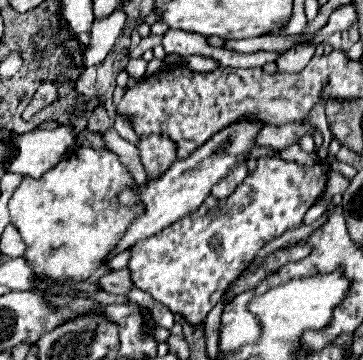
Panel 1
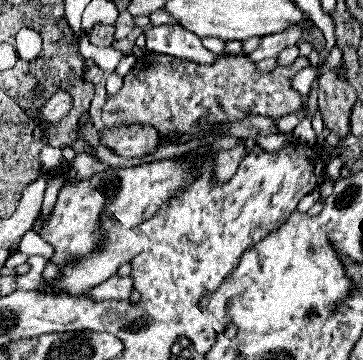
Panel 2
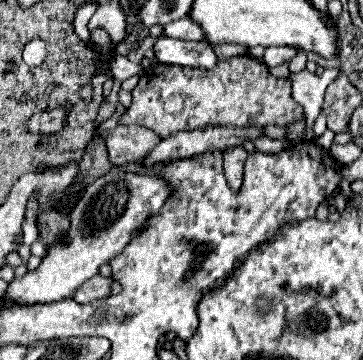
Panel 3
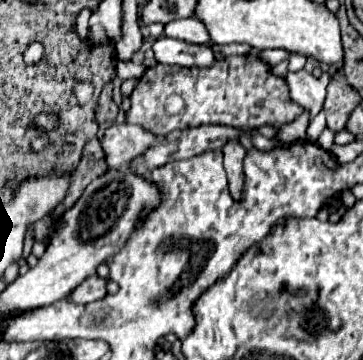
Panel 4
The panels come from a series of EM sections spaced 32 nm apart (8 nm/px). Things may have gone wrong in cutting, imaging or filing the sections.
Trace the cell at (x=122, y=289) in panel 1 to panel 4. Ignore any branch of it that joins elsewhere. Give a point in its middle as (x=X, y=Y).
(x=94, y=289)

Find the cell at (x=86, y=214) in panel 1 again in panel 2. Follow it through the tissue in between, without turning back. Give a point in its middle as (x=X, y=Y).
(x=74, y=228)

